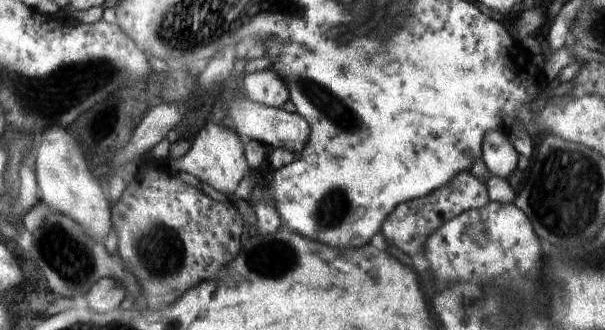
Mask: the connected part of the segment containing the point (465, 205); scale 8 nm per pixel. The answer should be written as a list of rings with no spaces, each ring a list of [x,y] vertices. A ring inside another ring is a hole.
[[[460,171],[460,173],[456,173],[450,183],[436,189],[428,196],[396,205],[394,211],[388,213],[388,218],[382,225],[384,227],[384,237],[390,245],[398,247],[406,255],[420,253],[424,243],[426,243],[426,237],[430,233],[434,233],[438,227],[442,228],[444,224],[454,220],[461,213],[488,205],[489,201],[486,184],[479,178],[474,177],[471,171]]]

